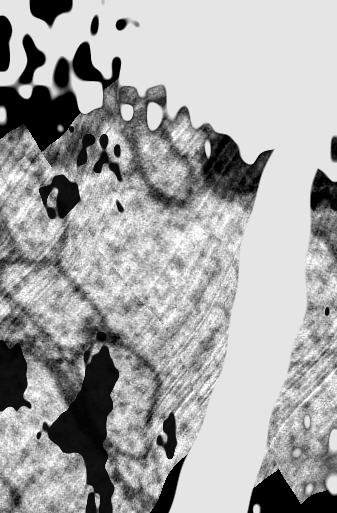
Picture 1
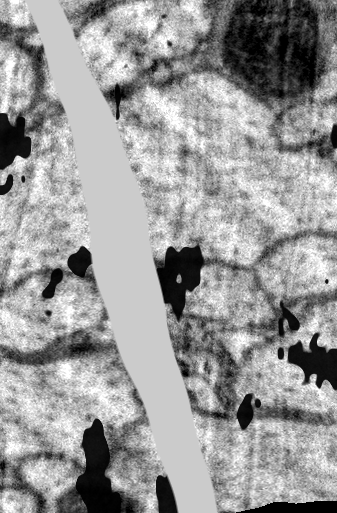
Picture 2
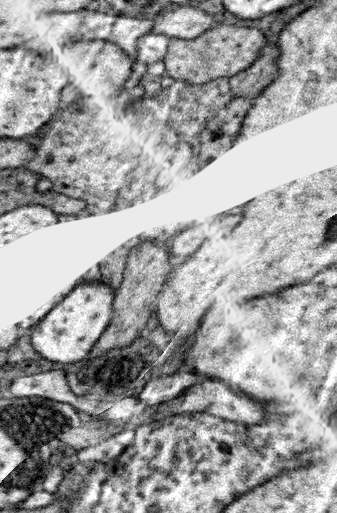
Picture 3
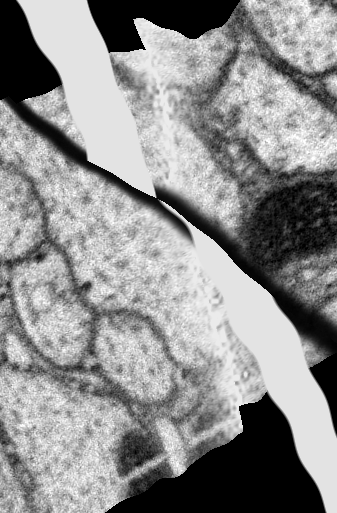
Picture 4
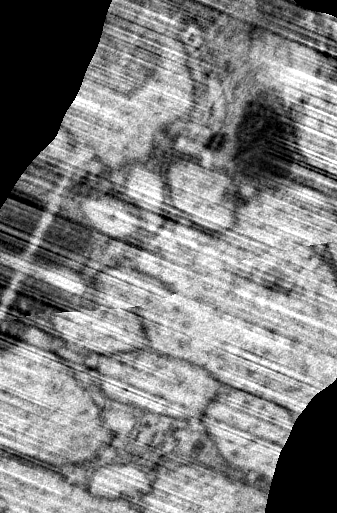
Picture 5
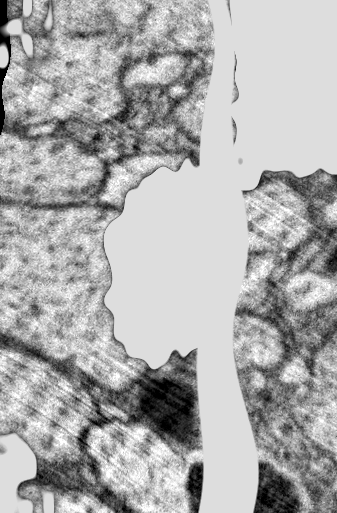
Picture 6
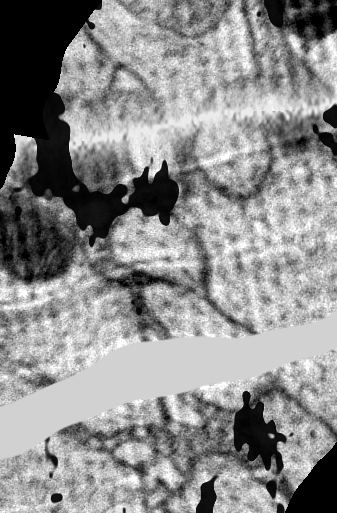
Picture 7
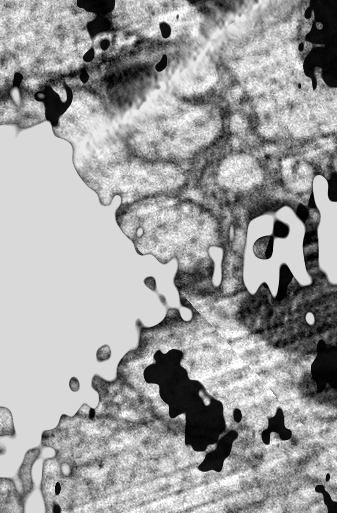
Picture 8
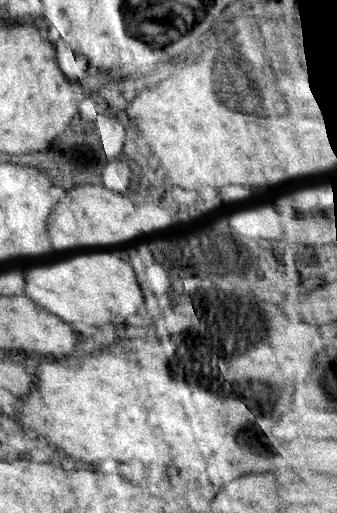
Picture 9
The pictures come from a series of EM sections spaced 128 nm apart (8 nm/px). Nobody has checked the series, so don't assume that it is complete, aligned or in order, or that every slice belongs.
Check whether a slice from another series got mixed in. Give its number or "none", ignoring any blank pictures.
3

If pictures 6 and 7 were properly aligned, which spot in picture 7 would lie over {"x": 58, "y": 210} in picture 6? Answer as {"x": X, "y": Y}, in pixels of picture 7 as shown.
{"x": 280, "y": 385}

